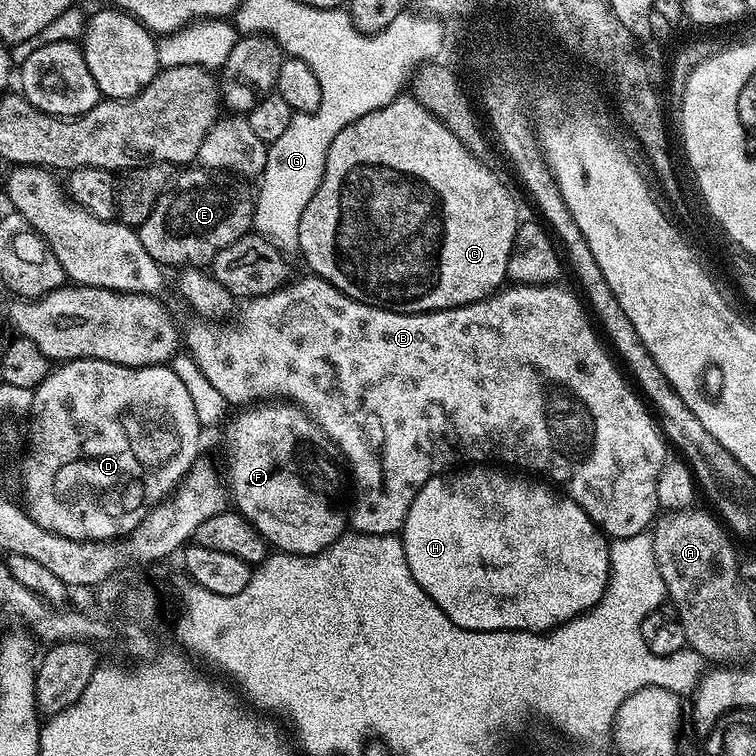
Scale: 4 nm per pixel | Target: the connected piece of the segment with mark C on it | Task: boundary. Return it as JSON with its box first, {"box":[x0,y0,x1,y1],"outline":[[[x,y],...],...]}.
{"box":[298,94,518,312],"outline":[[[401,94],[397,96],[394,102],[390,102],[386,106],[382,106],[373,112],[362,114],[362,118],[358,118],[354,122],[350,122],[350,126],[346,126],[342,130],[342,134],[338,134],[338,138],[334,138],[334,142],[330,142],[330,150],[326,154],[326,170],[322,174],[322,182],[318,186],[318,190],[314,190],[314,198],[310,198],[310,203],[306,205],[306,210],[302,210],[302,222],[298,222],[298,252],[304,255],[304,260],[309,264],[311,271],[315,275],[320,276],[326,282],[330,282],[342,294],[346,294],[350,298],[354,298],[363,304],[373,304],[379,308],[388,308],[391,312],[437,312],[443,308],[460,308],[464,304],[473,304],[479,300],[486,299],[493,292],[497,291],[508,280],[508,263],[510,262],[510,250],[514,246],[514,238],[518,227],[518,219],[516,220],[516,200],[508,193],[508,188],[502,181],[498,180],[490,169],[486,168],[478,159],[475,153],[469,151],[454,135],[447,126],[438,118],[434,118],[434,114],[430,114],[430,110],[426,110],[416,97],[411,94]]]}

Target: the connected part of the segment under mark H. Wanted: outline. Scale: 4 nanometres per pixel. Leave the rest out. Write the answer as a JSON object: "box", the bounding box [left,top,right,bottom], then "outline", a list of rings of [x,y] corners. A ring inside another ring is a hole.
{"box":[402,466,610,634],"outline":[[[468,466],[463,470],[452,470],[447,474],[431,476],[418,490],[404,519],[402,539],[406,550],[406,562],[418,586],[426,590],[428,597],[444,611],[446,618],[450,618],[450,622],[462,626],[468,632],[519,632],[523,629],[526,632],[543,634],[560,627],[567,620],[573,620],[575,616],[580,616],[583,612],[589,612],[600,601],[602,594],[608,588],[610,540],[584,513],[582,506],[574,503],[567,494],[561,494],[555,487],[547,483],[539,484],[538,481],[527,480],[524,476],[511,476],[508,472],[511,471],[500,466]]]}

